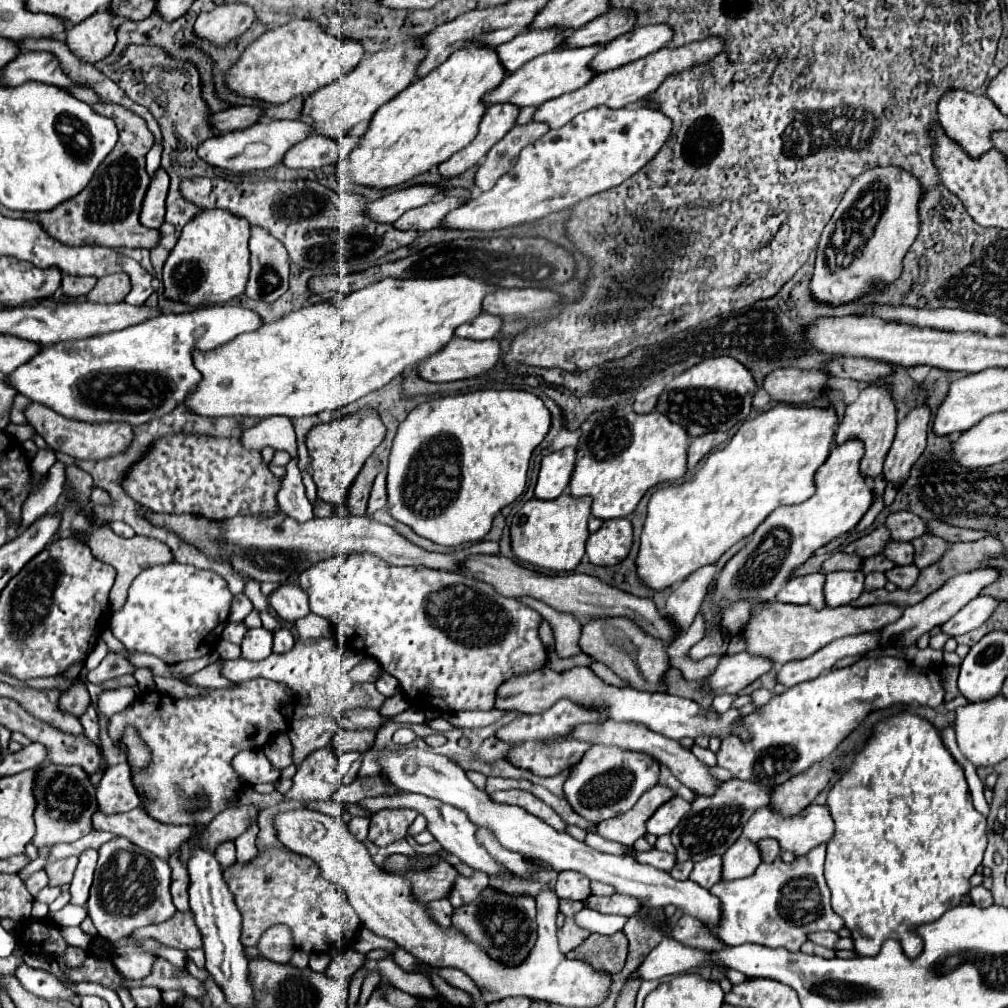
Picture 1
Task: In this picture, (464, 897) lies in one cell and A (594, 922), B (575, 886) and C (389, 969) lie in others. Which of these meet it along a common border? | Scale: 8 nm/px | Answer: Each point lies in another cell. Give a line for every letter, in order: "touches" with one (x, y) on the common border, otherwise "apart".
A: apart
B: apart
C: apart

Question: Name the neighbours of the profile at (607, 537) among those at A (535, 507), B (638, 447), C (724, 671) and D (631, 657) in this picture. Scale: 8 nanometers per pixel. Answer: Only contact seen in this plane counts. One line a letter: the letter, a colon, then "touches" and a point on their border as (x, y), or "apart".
A: touches (585, 544)
B: touches (614, 517)
C: apart
D: apart

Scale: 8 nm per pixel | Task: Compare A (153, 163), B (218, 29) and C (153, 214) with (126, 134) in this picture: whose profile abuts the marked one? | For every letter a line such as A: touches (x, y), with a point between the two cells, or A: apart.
A: touches (146, 161)
B: apart
C: touches (147, 227)

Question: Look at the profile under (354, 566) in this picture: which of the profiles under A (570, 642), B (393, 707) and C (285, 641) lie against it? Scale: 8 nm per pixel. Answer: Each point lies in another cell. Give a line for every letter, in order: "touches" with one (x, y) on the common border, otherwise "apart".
A: touches (531, 607)
B: touches (405, 696)
C: apart

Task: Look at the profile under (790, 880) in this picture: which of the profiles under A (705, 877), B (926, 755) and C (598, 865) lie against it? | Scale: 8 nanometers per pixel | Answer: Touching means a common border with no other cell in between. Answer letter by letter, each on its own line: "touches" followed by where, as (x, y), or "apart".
A: touches (715, 883)
B: touches (829, 889)
C: touches (720, 908)

